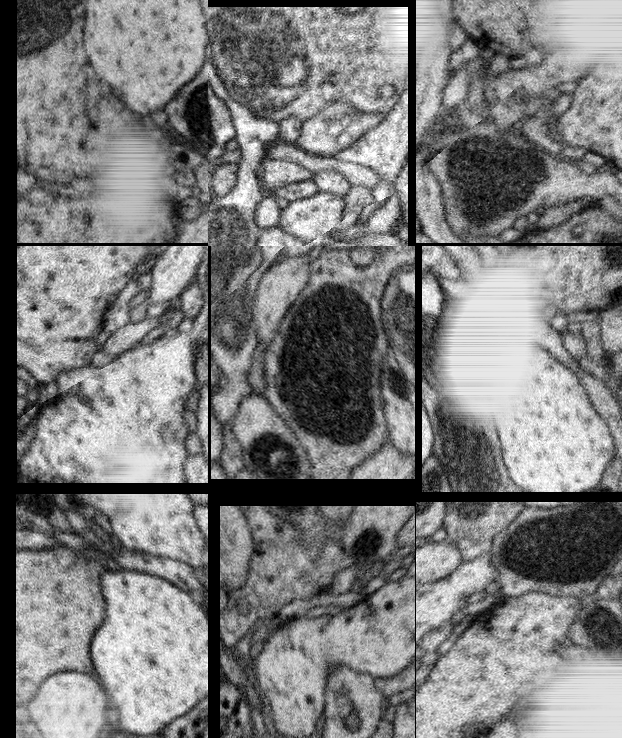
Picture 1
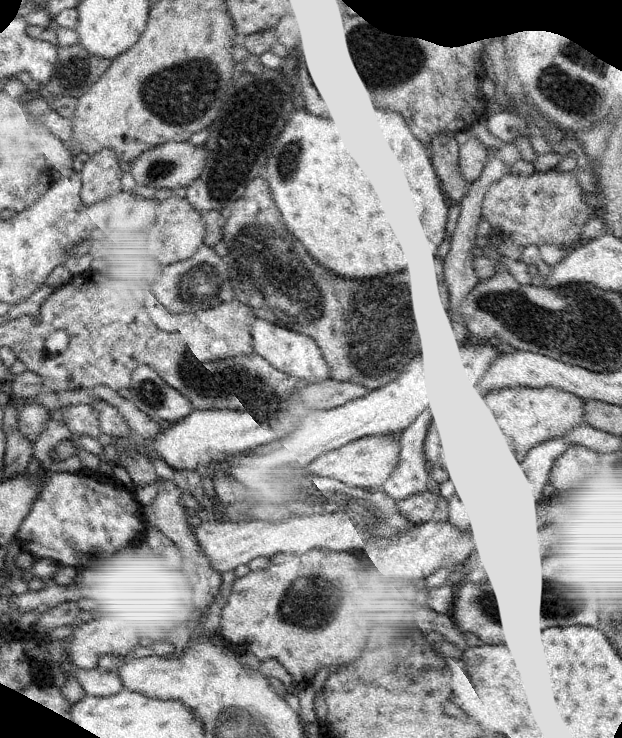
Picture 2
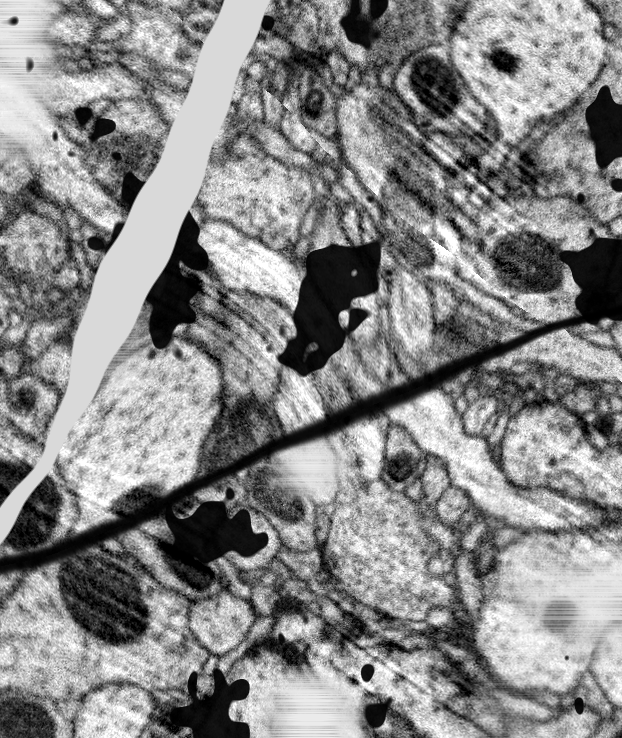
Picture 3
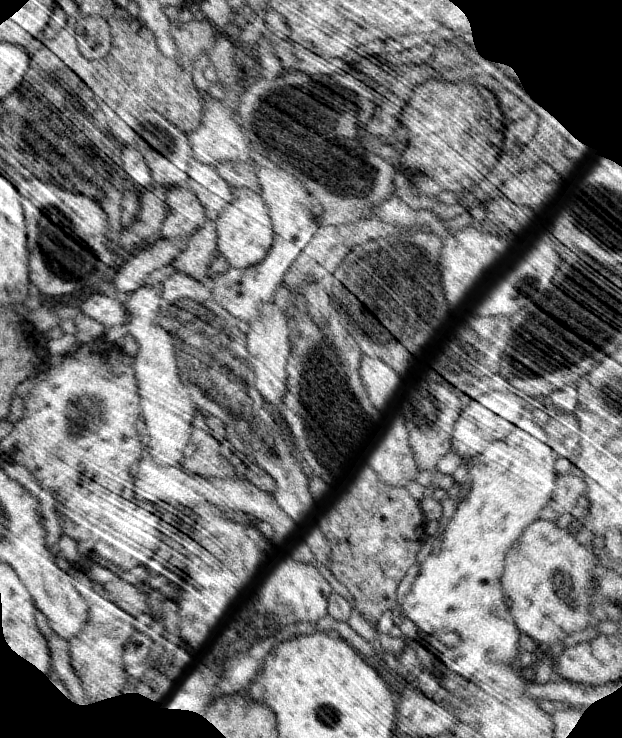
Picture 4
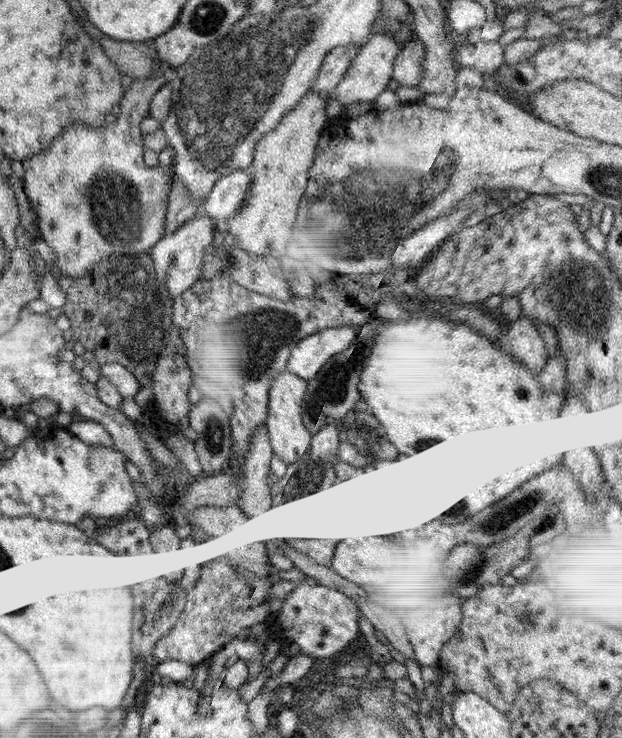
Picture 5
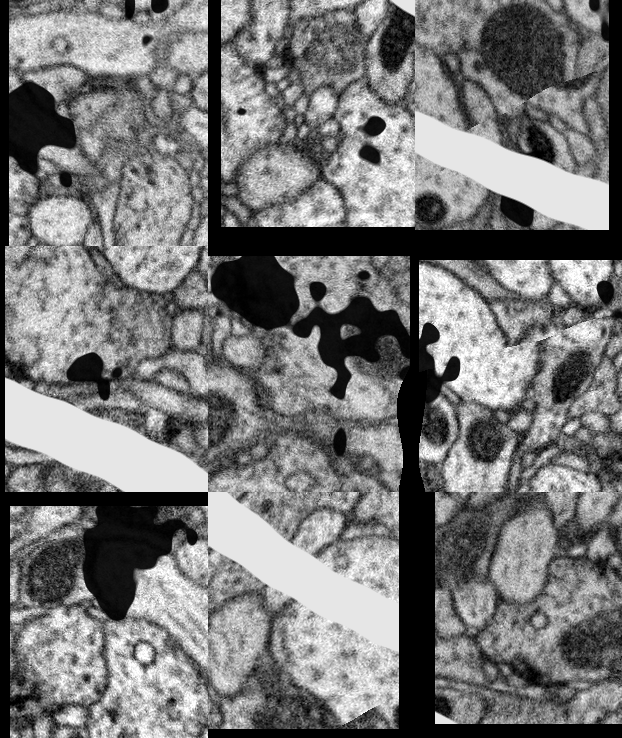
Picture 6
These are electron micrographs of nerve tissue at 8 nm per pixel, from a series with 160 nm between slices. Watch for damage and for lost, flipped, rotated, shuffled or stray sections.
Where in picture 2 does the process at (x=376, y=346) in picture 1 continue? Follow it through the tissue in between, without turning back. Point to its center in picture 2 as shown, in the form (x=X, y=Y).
(x=110, y=332)

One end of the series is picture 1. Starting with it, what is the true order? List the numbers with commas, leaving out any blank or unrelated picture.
1, 4, 2, 3, 5, 6

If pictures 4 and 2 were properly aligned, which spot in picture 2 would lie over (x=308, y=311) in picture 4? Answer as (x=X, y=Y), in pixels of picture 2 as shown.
(x=368, y=404)

